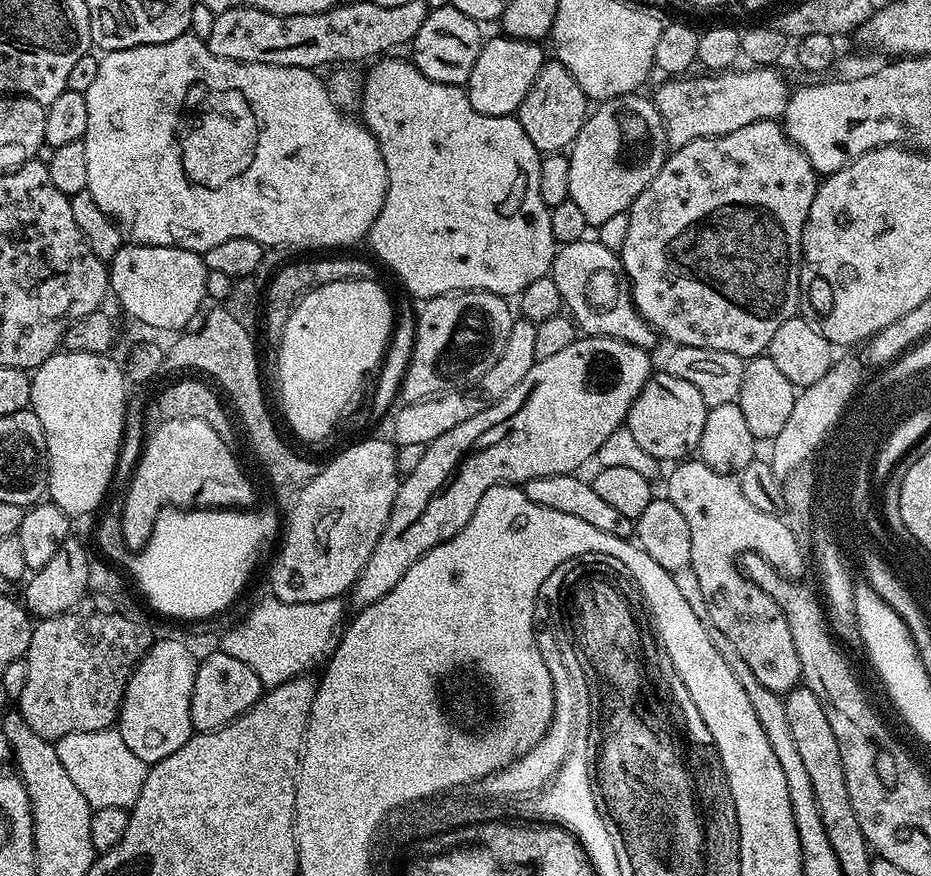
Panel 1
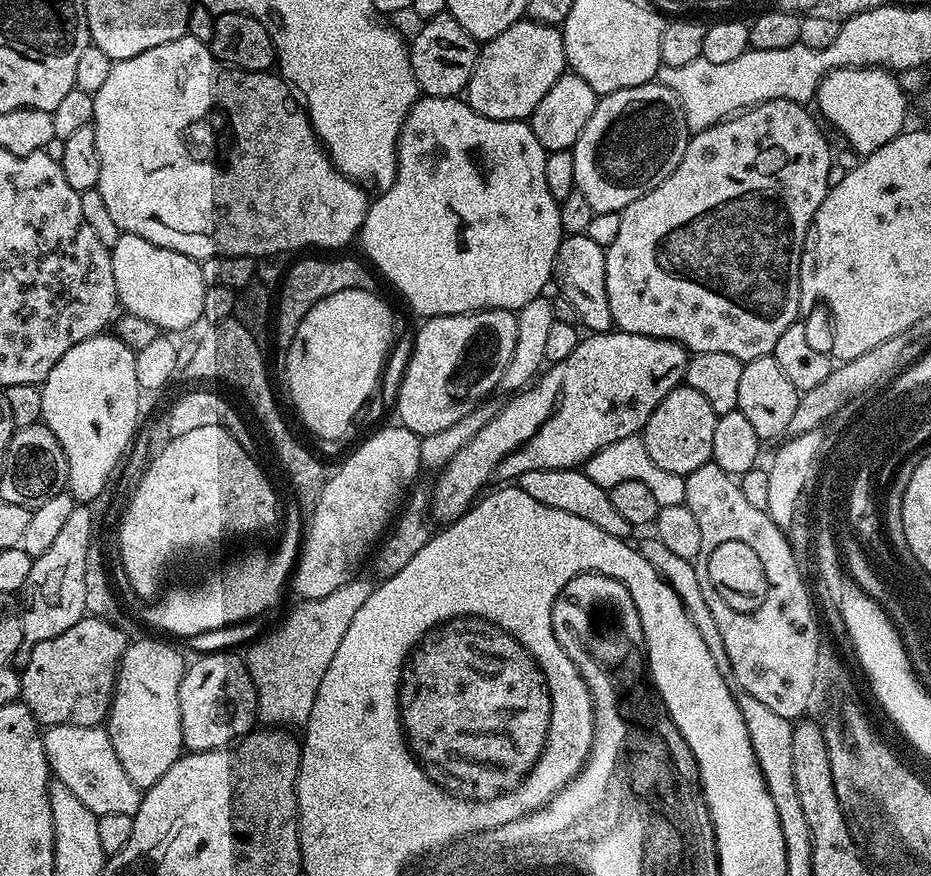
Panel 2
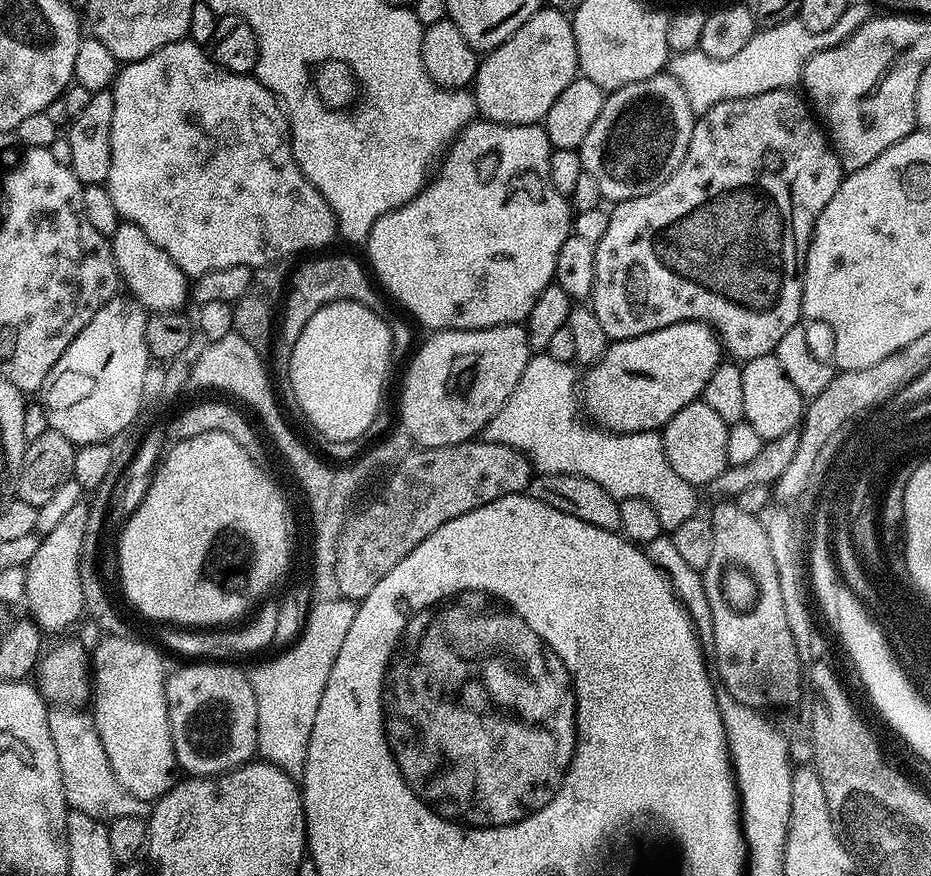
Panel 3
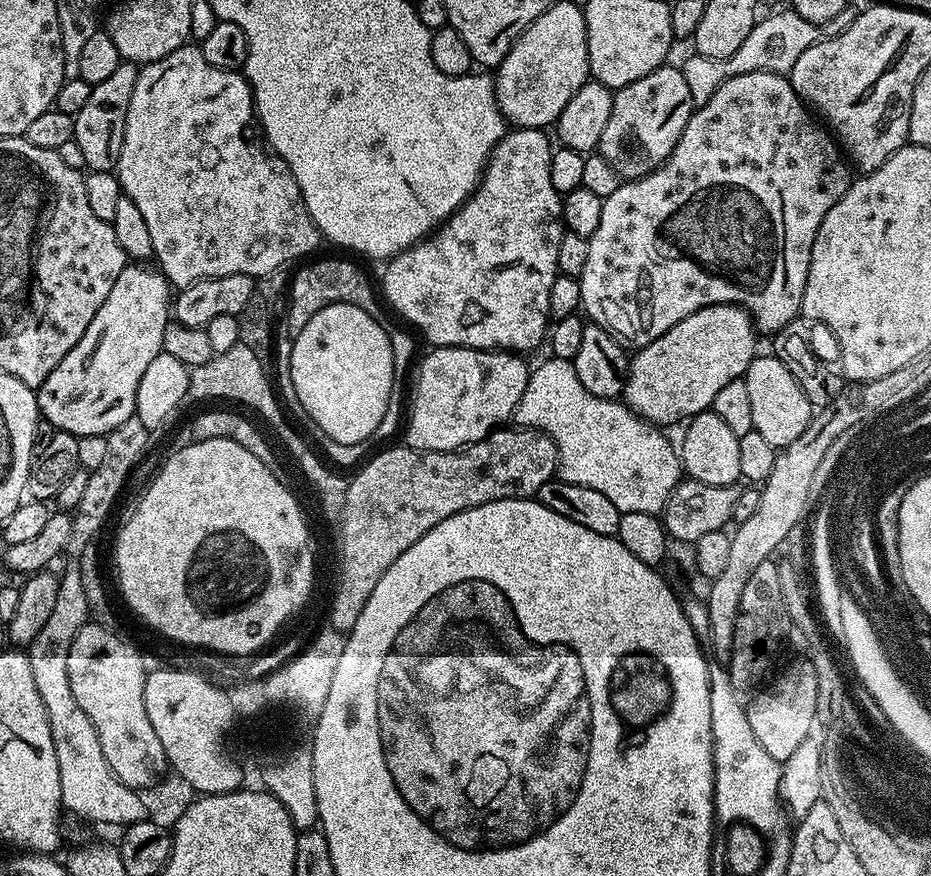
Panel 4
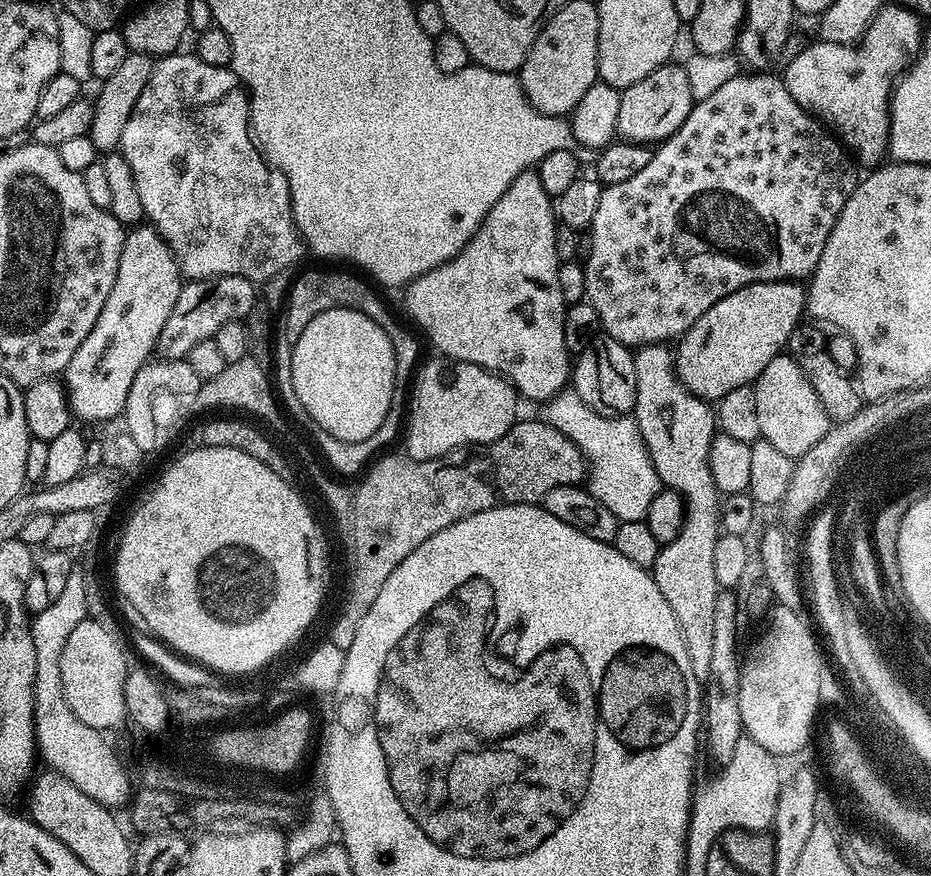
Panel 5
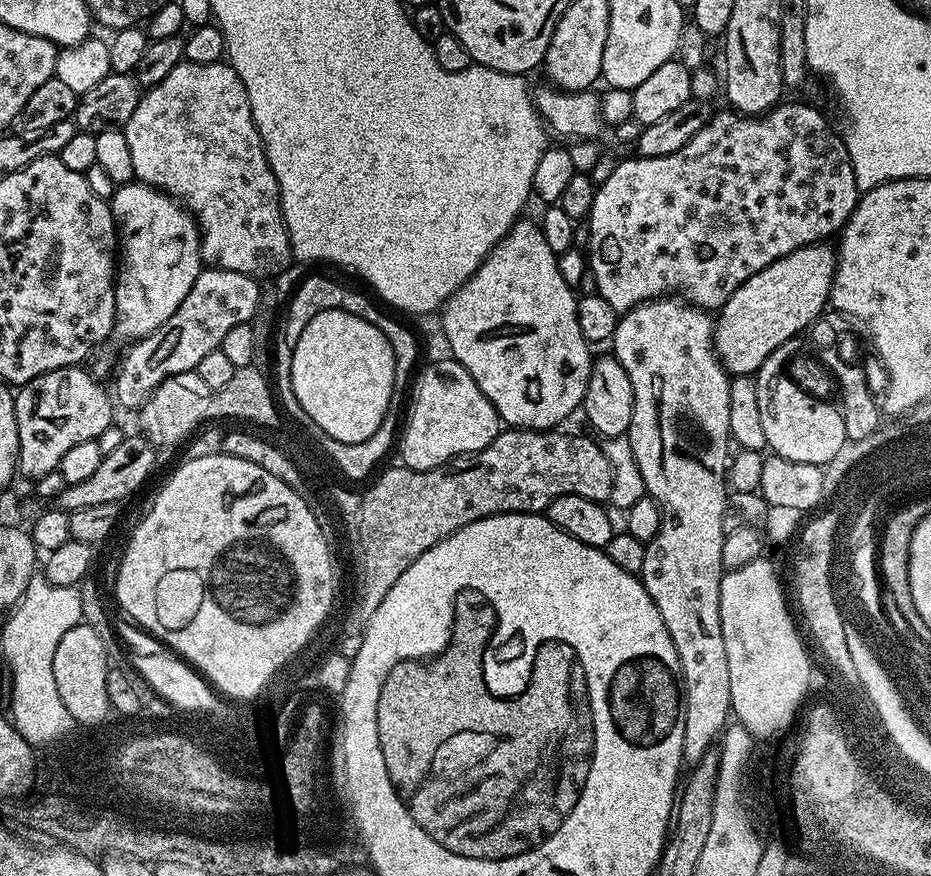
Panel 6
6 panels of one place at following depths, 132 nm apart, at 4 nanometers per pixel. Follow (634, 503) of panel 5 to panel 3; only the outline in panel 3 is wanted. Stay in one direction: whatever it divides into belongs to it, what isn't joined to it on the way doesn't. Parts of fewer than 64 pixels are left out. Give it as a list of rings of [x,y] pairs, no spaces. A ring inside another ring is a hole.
[[[546,354],[529,356],[526,370],[522,370],[522,378],[518,378],[518,386],[514,386],[514,394],[510,394],[510,398],[502,402],[498,414],[486,422],[483,440],[517,448],[531,460],[533,469],[539,474],[578,474],[582,478],[590,478],[590,482],[598,482],[606,494],[618,501],[642,498],[654,506],[661,529],[671,534],[675,528],[682,526],[682,522],[686,522],[686,518],[697,515],[697,489],[690,482],[678,478],[674,466],[666,462],[664,437],[659,431],[610,432],[585,419],[578,399],[578,372],[576,376],[575,370],[572,364],[558,362],[558,358],[550,358]]]

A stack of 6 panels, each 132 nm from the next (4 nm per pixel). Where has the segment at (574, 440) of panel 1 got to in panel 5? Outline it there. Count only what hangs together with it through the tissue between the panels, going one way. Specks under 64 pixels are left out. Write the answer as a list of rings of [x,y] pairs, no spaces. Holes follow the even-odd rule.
[[[771,280],[761,284],[751,284],[734,294],[726,294],[690,330],[679,337],[674,348],[674,367],[676,376],[683,384],[703,400],[715,402],[722,394],[730,394],[738,386],[749,386],[755,382],[762,370],[770,366],[775,356],[785,351],[790,334],[796,324],[801,323],[806,312],[806,288],[803,283],[794,280]]]

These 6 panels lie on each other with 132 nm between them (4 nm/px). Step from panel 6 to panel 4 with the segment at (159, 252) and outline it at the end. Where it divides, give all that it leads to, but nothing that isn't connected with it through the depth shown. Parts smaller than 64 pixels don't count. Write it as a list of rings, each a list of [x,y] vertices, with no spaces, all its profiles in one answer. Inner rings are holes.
[[[140,262],[129,263],[114,281],[114,290],[90,318],[78,346],[54,366],[50,378],[36,392],[36,404],[43,419],[74,437],[107,437],[122,422],[136,415],[138,382],[150,362],[162,351],[162,334],[170,323],[174,292],[164,273]]]

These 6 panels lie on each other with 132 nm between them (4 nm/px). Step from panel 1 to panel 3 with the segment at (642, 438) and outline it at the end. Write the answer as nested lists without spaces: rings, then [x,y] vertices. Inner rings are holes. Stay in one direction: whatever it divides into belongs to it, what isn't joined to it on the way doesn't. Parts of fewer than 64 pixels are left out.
[[[703,399],[682,406],[682,410],[678,410],[678,414],[674,414],[674,418],[670,418],[670,422],[662,429],[666,462],[670,462],[670,466],[674,466],[678,478],[682,478],[694,486],[706,486],[710,482],[714,482],[714,478],[718,478],[718,474],[722,474],[722,470],[729,465],[726,458],[728,430],[729,425],[724,424],[722,418],[718,418],[718,414],[714,414],[714,410],[710,410],[710,406],[704,404]]]

